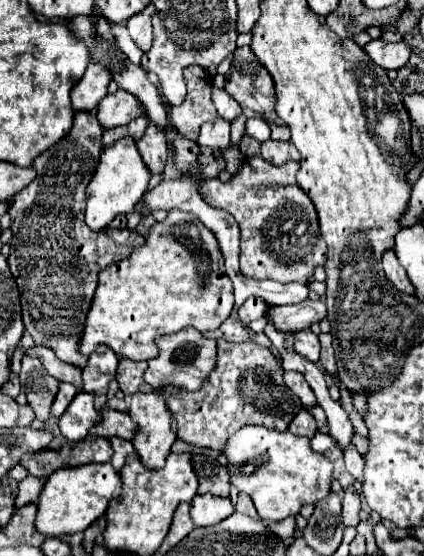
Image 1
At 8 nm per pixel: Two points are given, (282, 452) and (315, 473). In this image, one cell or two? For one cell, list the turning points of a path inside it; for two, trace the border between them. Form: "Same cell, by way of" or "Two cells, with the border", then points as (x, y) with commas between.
Same cell, by way of (311, 473)

